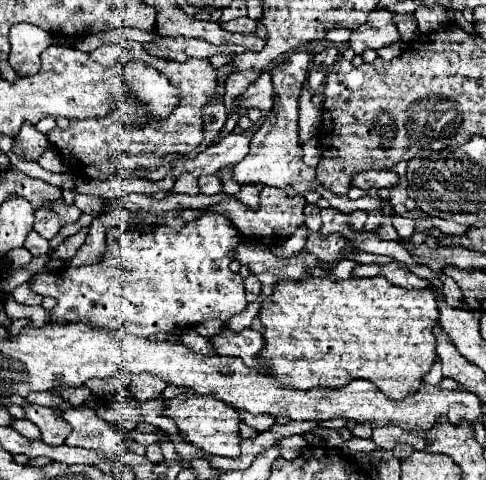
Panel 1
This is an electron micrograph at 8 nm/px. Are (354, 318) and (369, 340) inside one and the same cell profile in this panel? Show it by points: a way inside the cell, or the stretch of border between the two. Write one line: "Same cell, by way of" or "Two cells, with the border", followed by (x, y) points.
Same cell, by way of (364, 329)

